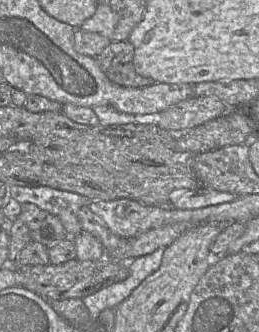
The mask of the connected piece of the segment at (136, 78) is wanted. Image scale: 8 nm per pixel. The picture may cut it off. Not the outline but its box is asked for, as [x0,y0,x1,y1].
[95,41,155,88]

